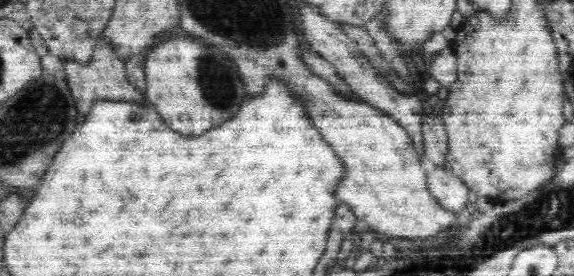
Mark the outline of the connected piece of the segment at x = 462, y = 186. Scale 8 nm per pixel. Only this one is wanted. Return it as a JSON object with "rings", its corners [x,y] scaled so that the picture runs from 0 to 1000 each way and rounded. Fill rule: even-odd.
{"rings":[[[760,605],[749,627],[742,627],[742,638],[747,699],[768,750],[808,779],[814,732],[824,725],[817,674],[774,605]]]}

